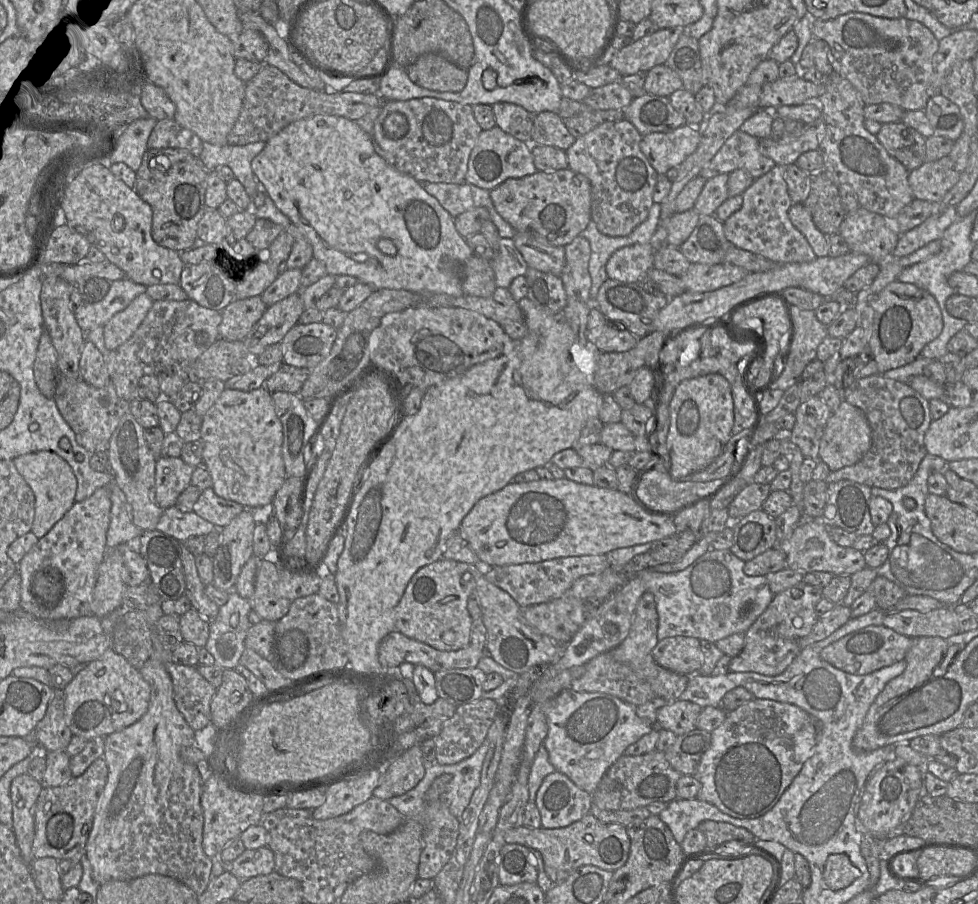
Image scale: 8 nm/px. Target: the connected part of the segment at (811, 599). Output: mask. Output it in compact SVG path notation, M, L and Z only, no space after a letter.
M804 582L775 594L766 610L745 633L744 647L731 659L730 671L756 672L767 676L781 674L799 654L800 639L815 626L819 618L815 607L821 599L822 588Z

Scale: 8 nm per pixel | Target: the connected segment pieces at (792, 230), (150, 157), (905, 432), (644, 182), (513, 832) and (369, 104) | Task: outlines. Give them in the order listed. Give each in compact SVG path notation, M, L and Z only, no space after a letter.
M776 165L755 179L744 193L741 209L724 223L727 240L737 248L762 256L777 264L811 262L817 258L804 235L791 223L789 209L793 204L784 179L783 166Z
M153 148L143 154L136 171L134 189L151 207L151 234L158 245L177 252L191 249L197 238L198 222L207 211L205 191L208 172L199 157L186 149Z
M882 374L853 382L843 390L843 399L864 412L871 429L871 446L855 464L831 471L825 482L830 484L851 480L871 488L886 490L906 486L928 453L925 447L925 434L933 421L929 401L908 383L886 378Z
M626 119L604 121L576 138L566 150L570 169L585 175L591 184L591 216L603 234L627 236L645 221L653 205L659 173L640 149L642 135Z
M591 813L563 828L529 828L524 825L512 828L505 832L504 839L506 843L521 844L529 849L539 851L543 857L545 872L554 884L564 882L572 872L585 865L592 865L614 872L626 864L630 853L630 839L627 828L618 823L603 823Z
M263 64L258 73L245 83L245 95L238 119L227 136L228 145L246 145L267 142L289 124L315 115L337 115L356 121L374 107L382 107L379 94L356 92L327 93L324 90L304 88L289 79L278 68Z

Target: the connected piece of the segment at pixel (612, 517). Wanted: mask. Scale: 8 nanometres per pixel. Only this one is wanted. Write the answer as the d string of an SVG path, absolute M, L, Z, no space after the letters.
M567 478L510 482L499 491L481 498L463 518L459 531L479 559L491 566L536 563L569 556L607 555L618 548L652 543L677 533L673 518L646 512L632 495L617 489L576 483Z

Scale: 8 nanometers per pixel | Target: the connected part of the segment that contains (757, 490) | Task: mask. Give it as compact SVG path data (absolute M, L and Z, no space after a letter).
M747 484L727 508L730 521L739 520L753 511L762 509L762 504L770 492L769 484Z

